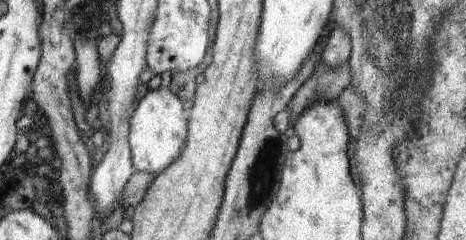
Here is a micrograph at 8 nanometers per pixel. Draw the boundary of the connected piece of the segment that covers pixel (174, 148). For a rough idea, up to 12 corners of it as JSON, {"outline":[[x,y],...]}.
{"outline":[[168,86],[142,91],[129,120],[132,169],[182,155],[188,116]]}

